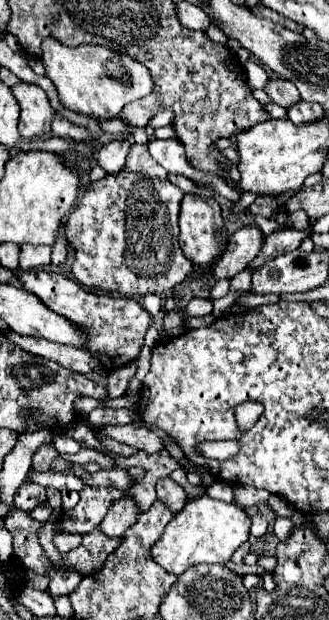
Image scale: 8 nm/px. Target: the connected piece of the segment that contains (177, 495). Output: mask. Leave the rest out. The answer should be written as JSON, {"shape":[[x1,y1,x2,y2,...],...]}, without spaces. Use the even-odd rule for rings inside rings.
{"shape":[[170,477,158,479,156,491,158,491,158,499,162,499,166,505,170,505,170,509,174,513,178,513,186,505,186,493,184,493,184,489,176,481,172,481]]}

